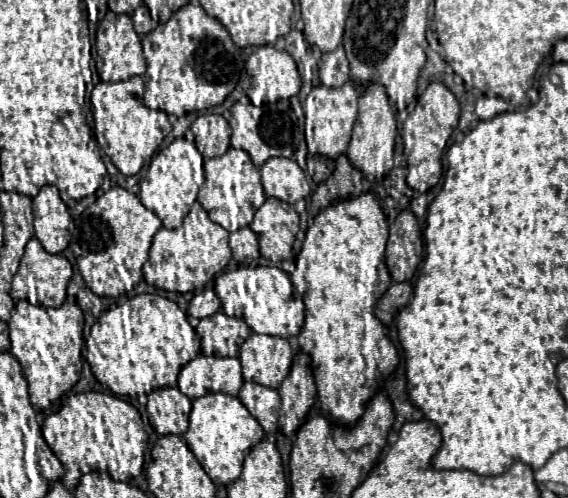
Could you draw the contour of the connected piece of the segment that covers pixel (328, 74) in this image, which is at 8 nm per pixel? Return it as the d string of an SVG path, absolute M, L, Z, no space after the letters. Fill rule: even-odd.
M340 44L338 48L324 52L322 54L322 64L320 64L320 82L324 86L342 86L348 82L350 72L348 72L348 60L344 54L344 46Z

